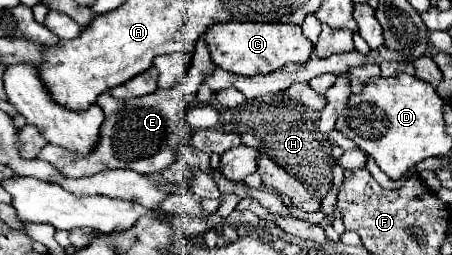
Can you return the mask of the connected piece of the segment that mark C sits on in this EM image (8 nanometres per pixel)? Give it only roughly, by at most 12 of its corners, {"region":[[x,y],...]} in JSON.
{"region":[[220,22],[212,62],[240,76],[304,64],[312,42],[288,24]]}

